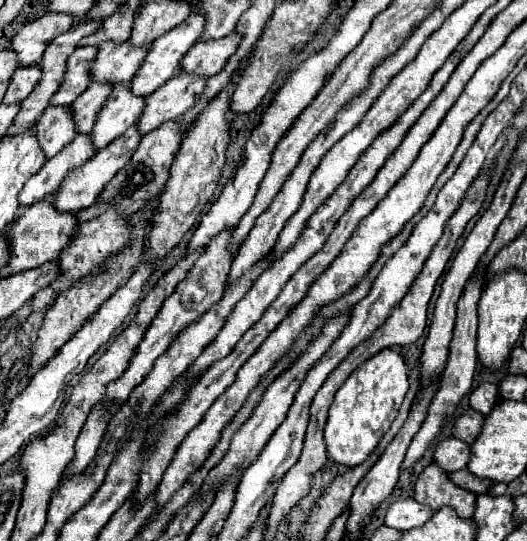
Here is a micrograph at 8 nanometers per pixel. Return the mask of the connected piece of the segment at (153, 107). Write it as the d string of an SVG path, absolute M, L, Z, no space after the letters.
M184 72L168 80L162 88L144 100L144 110L136 120L138 130L142 134L148 134L168 120L178 120L188 108L198 102L204 86L206 78Z

